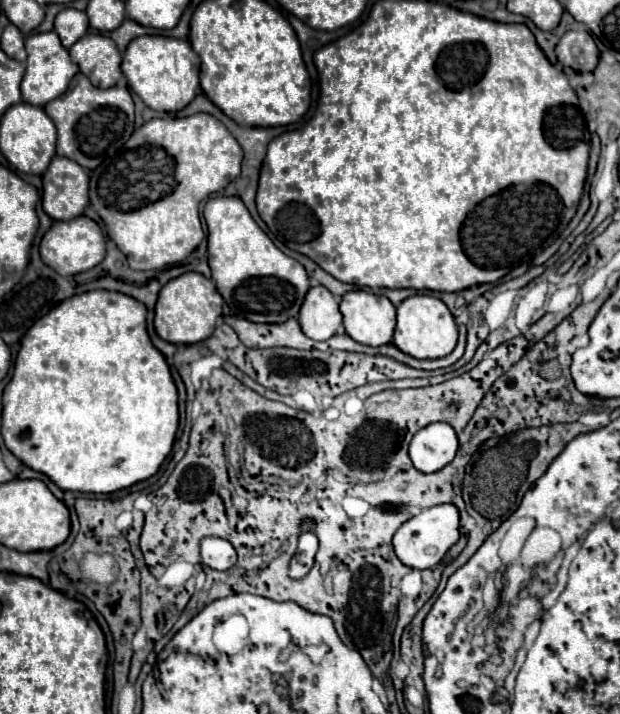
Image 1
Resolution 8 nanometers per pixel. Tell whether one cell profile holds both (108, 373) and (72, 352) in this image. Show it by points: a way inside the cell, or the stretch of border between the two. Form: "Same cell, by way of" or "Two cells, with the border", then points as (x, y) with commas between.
Same cell, by way of (94, 357)

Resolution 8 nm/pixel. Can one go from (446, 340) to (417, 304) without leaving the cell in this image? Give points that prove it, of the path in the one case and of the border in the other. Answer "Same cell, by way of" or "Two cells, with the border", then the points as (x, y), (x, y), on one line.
Same cell, by way of (433, 325)

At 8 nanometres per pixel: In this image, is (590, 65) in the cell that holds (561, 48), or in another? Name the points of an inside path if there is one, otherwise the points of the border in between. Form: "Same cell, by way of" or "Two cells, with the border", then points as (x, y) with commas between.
Same cell, by way of (562, 49)

